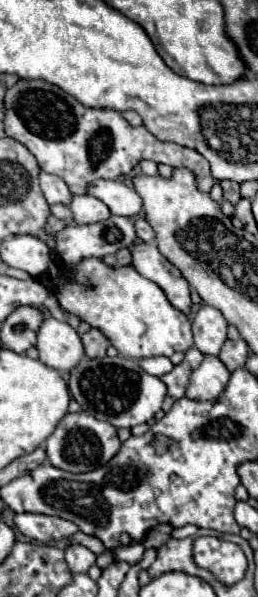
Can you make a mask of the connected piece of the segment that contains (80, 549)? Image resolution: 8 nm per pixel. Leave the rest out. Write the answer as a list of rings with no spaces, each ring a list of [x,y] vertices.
[[[71,544],[65,550],[65,560],[67,560],[67,564],[69,564],[73,574],[87,572],[95,564],[95,558],[97,556],[91,550],[87,550],[85,546],[79,546],[79,544]]]

